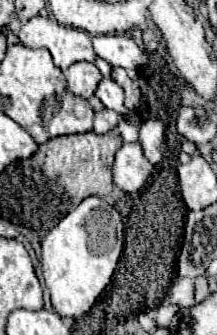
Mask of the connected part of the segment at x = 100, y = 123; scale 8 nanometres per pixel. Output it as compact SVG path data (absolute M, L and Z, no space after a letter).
M103 109L103 111L95 113L95 129L93 131L95 133L107 133L107 131L111 131L111 129L117 127L119 119L121 119L119 113L115 113L111 109Z

